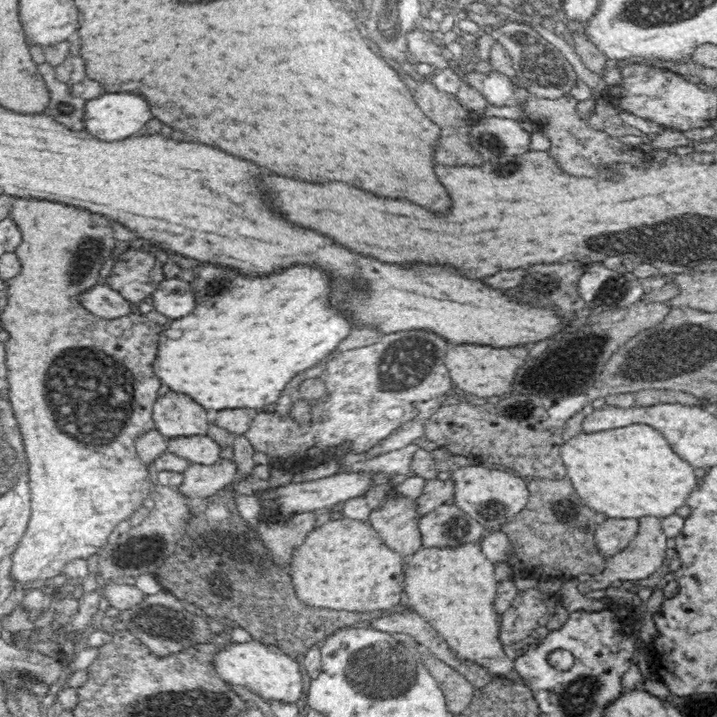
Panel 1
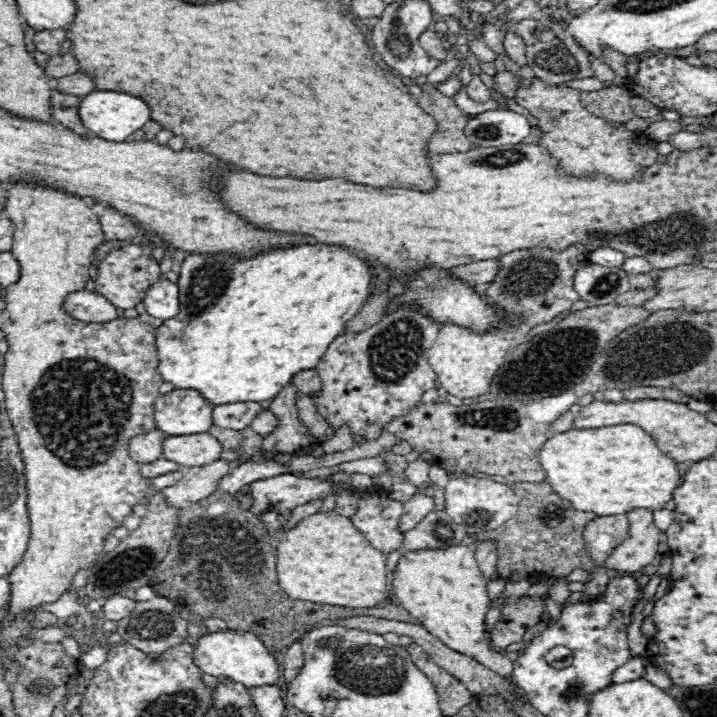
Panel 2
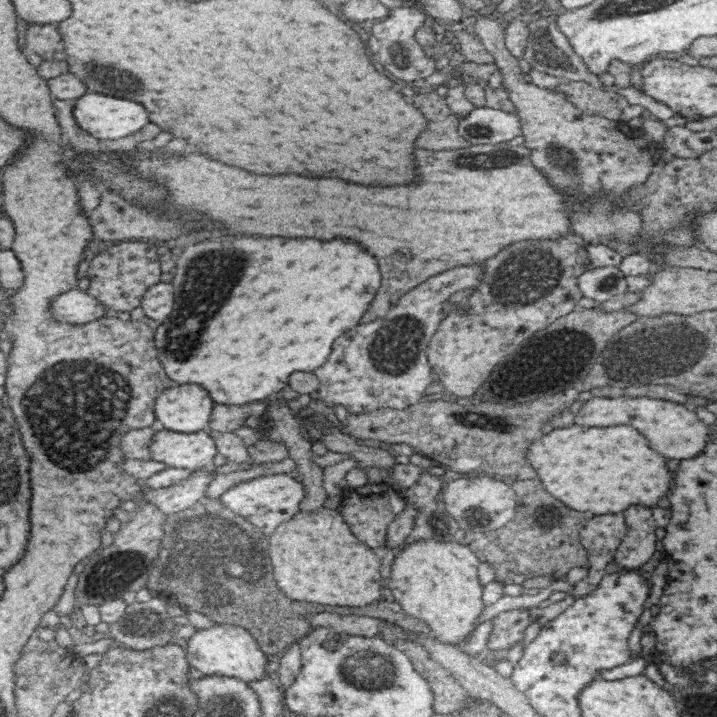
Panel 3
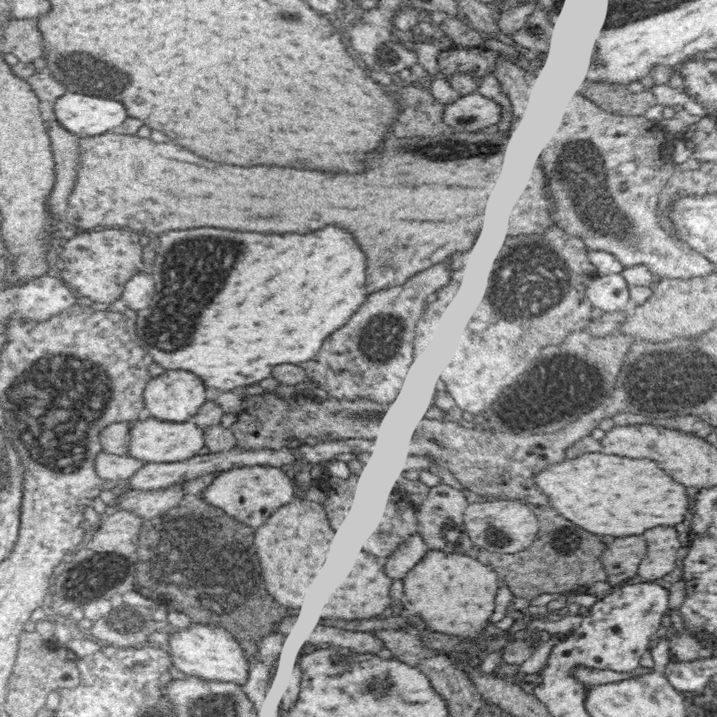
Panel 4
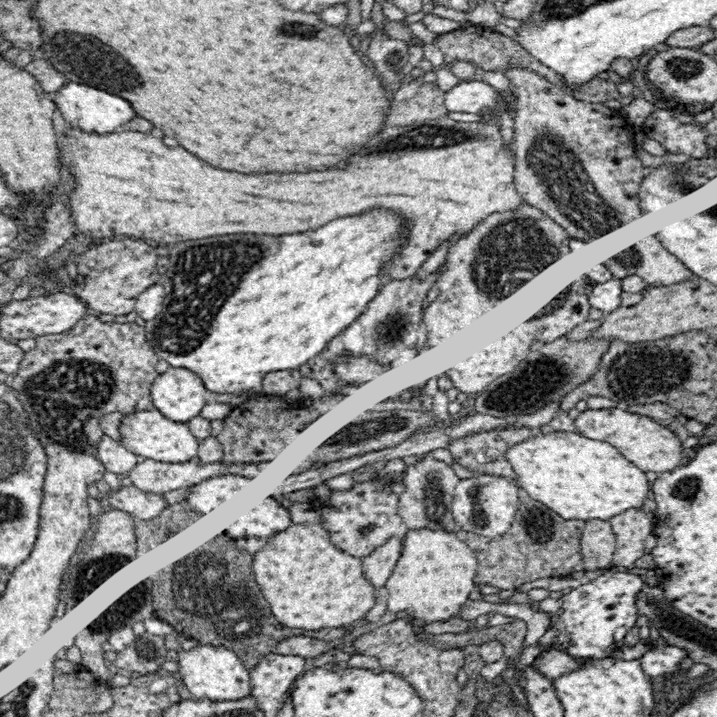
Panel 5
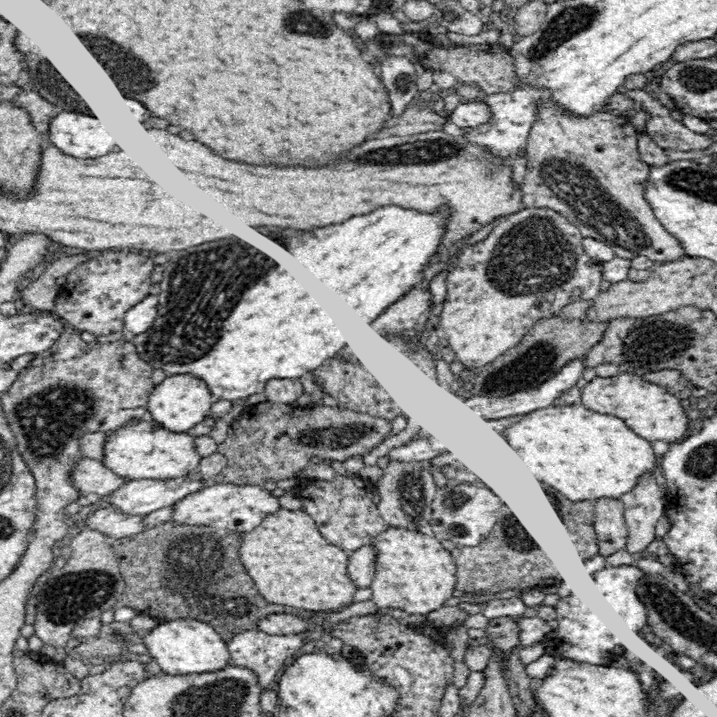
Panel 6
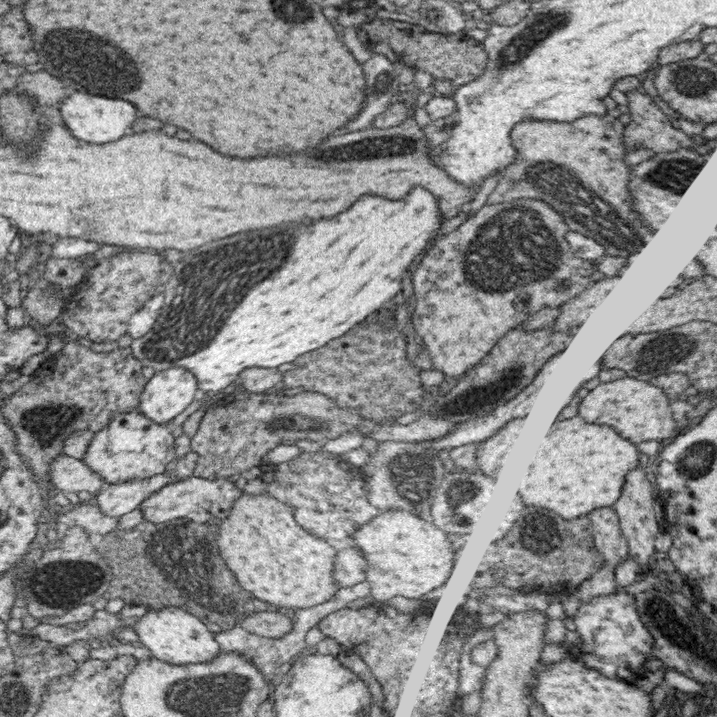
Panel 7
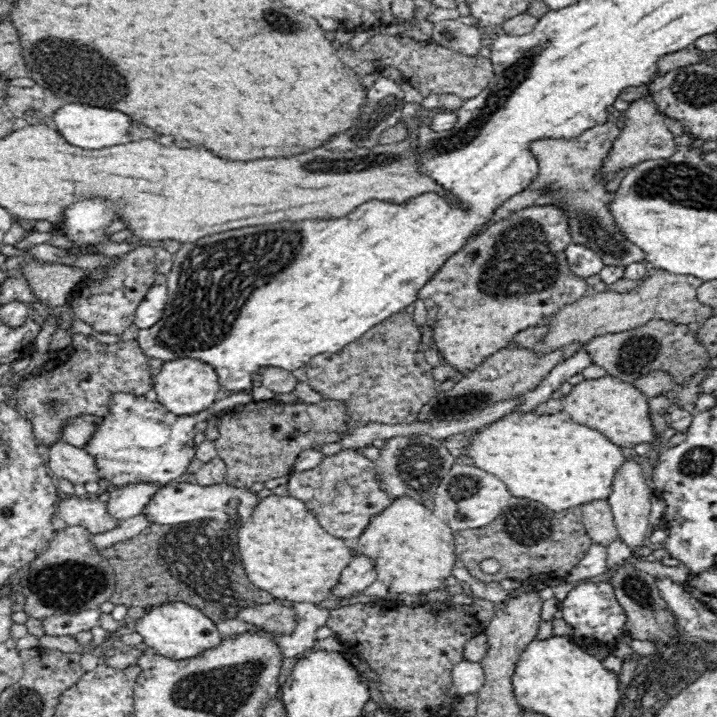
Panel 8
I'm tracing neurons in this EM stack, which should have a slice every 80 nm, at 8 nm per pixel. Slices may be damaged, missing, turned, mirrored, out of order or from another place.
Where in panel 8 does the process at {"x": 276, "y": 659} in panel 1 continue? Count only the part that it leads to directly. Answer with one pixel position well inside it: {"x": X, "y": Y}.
{"x": 177, "y": 631}

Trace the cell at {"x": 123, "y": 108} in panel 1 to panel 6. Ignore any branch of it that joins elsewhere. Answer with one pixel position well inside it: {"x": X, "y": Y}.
{"x": 83, "y": 137}

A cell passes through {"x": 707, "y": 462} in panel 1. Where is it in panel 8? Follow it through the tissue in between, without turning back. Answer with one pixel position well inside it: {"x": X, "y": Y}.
{"x": 617, "y": 408}

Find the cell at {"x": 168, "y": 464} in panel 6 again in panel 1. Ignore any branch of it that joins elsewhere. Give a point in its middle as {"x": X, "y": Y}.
{"x": 199, "y": 450}

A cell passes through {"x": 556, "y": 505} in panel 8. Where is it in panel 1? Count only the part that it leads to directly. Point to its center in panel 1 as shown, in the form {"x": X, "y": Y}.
{"x": 631, "y": 471}

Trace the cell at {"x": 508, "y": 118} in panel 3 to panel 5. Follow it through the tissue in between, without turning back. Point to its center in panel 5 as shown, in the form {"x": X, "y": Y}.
{"x": 474, "y": 96}

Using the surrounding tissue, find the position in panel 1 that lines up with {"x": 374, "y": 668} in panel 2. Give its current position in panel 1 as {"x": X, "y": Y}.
{"x": 383, "y": 670}

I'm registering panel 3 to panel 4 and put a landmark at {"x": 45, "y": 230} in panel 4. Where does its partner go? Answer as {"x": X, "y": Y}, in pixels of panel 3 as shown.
{"x": 63, "y": 244}

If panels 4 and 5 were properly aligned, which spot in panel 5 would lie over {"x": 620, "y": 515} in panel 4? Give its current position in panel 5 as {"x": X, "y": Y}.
{"x": 591, "y": 500}

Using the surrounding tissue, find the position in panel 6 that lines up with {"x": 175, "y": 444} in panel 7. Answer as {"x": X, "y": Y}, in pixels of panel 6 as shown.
{"x": 195, "y": 450}

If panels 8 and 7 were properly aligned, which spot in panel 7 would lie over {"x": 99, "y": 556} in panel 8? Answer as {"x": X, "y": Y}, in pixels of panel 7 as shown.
{"x": 85, "y": 556}

